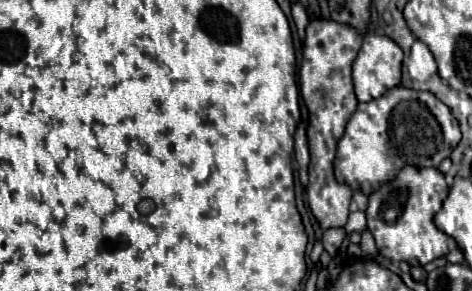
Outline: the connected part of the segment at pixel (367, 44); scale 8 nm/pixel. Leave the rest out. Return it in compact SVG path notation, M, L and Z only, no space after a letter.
M366 34L352 64L354 92L358 102L380 98L386 90L400 84L402 50L388 36Z

